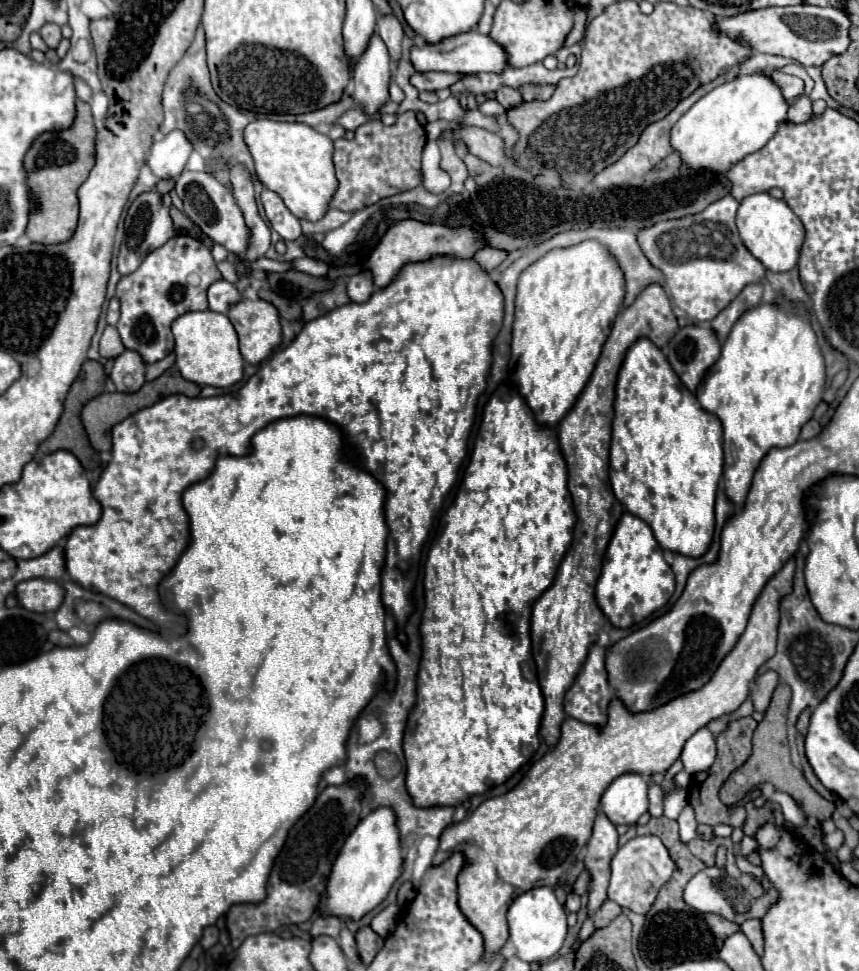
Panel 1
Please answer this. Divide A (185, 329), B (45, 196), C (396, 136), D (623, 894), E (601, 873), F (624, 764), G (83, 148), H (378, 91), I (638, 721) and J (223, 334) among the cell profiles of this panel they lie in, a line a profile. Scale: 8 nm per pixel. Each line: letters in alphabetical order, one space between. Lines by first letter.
A J
B G
C
D
E
F I
H

